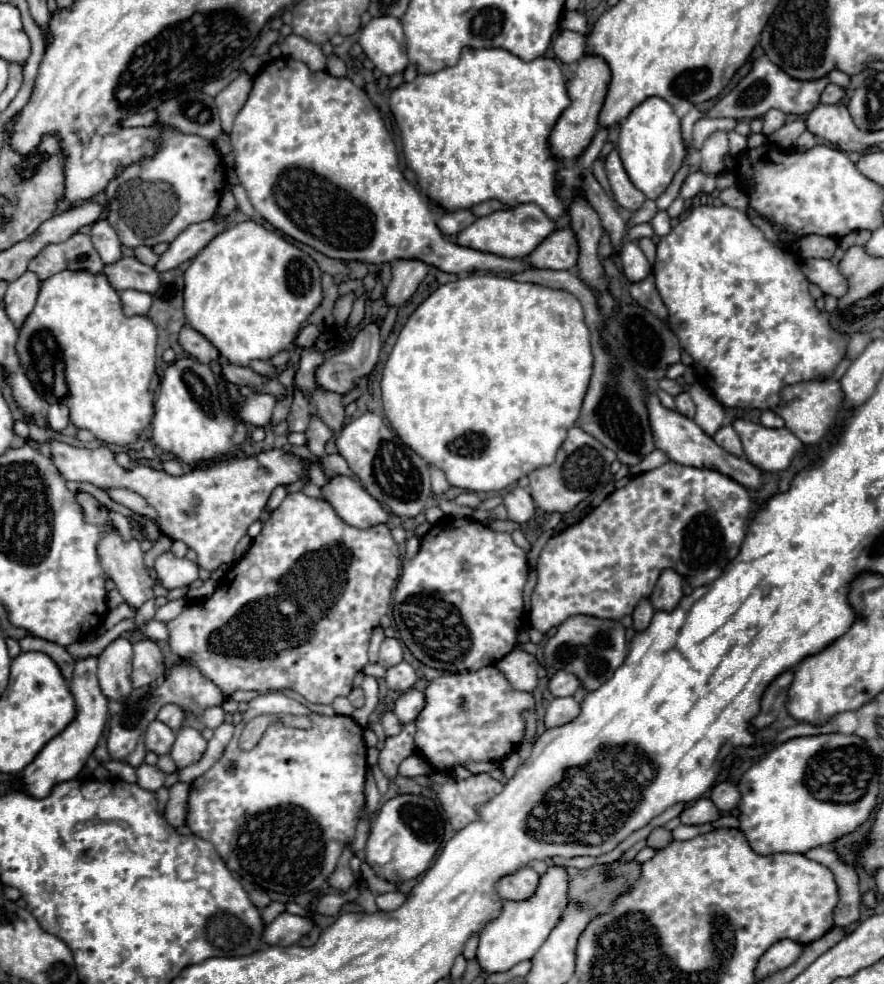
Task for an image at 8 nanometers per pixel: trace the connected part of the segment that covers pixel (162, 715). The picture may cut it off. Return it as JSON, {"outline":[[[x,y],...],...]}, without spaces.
{"outline":[[[175,704],[163,706],[163,708],[159,710],[159,714],[157,714],[157,720],[165,722],[171,730],[179,730],[181,724],[183,724],[183,718],[185,718],[185,712],[183,712],[179,706],[175,706]]]}

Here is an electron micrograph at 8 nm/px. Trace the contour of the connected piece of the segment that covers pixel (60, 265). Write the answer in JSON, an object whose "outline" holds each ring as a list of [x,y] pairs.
{"outline":[[[73,234],[69,240],[61,244],[47,246],[37,258],[31,260],[29,270],[33,270],[41,280],[69,268],[69,270],[89,270],[89,272],[101,272],[103,260],[99,258],[97,250],[91,244],[91,238],[87,234]]]}

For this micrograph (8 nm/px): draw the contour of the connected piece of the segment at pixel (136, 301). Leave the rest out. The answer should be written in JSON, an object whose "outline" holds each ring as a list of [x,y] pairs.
{"outline":[[[123,290],[121,292],[121,304],[123,304],[123,312],[127,316],[147,314],[151,308],[151,302],[153,302],[151,294],[141,294],[139,290]]]}

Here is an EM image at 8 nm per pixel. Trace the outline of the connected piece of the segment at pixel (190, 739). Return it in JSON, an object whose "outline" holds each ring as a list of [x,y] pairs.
{"outline":[[[183,728],[177,734],[177,740],[171,750],[171,758],[177,764],[177,768],[181,770],[181,768],[187,768],[187,766],[199,762],[205,748],[207,748],[207,740],[199,734],[199,730]]]}

